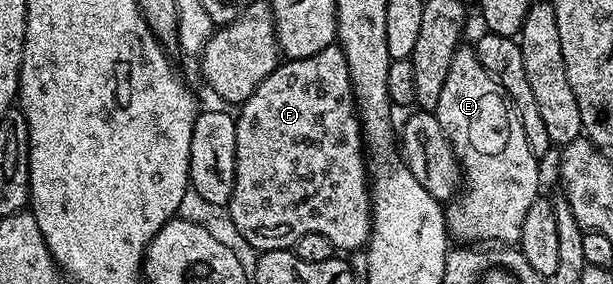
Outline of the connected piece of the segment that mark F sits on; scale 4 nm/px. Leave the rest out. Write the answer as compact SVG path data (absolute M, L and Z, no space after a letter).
M337 43L329 44L320 54L300 58L287 59L279 63L277 68L256 86L253 94L240 105L236 112L236 178L232 198L228 205L230 220L234 228L251 244L262 252L277 248L293 249L294 244L304 234L324 234L328 242L332 242L335 250L342 248L346 252L365 249L370 238L370 180L368 179L368 156L362 142L362 126L358 123L358 105L354 102L354 87L348 74L348 62L344 58L344 50Z

